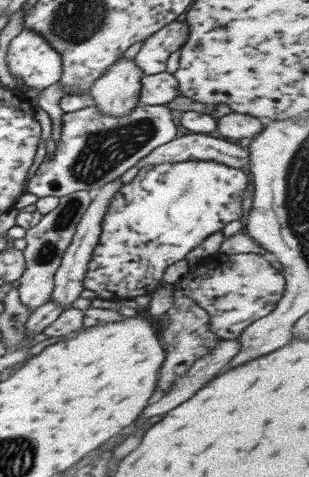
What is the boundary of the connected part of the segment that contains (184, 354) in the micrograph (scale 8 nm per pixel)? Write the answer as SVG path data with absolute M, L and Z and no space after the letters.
M174 295L172 306L167 316L169 317L169 323L161 333L162 340L166 344L165 359L159 368L158 384L156 384L156 390L162 396L170 390L170 384L174 380L184 376L196 360L208 354L220 341L220 338L210 332L208 313L202 311L193 300L183 295Z

